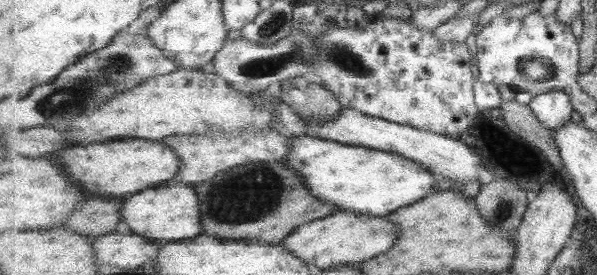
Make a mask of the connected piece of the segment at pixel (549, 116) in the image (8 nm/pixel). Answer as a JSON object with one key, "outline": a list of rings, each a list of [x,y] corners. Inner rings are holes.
{"outline":[[[553,89],[546,93],[536,90],[535,98],[529,103],[529,108],[539,122],[553,133],[554,130],[569,123],[575,110],[570,94],[561,89]]]}

